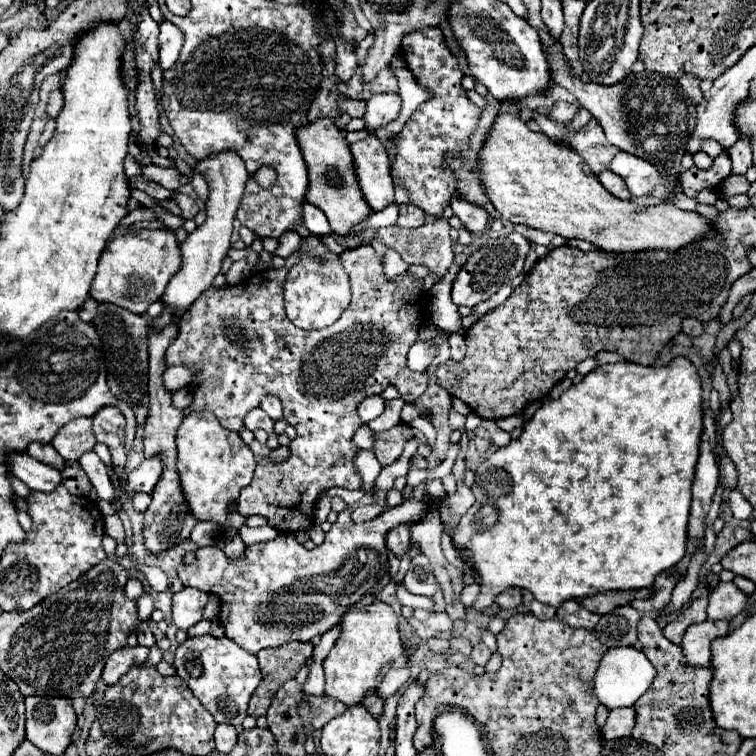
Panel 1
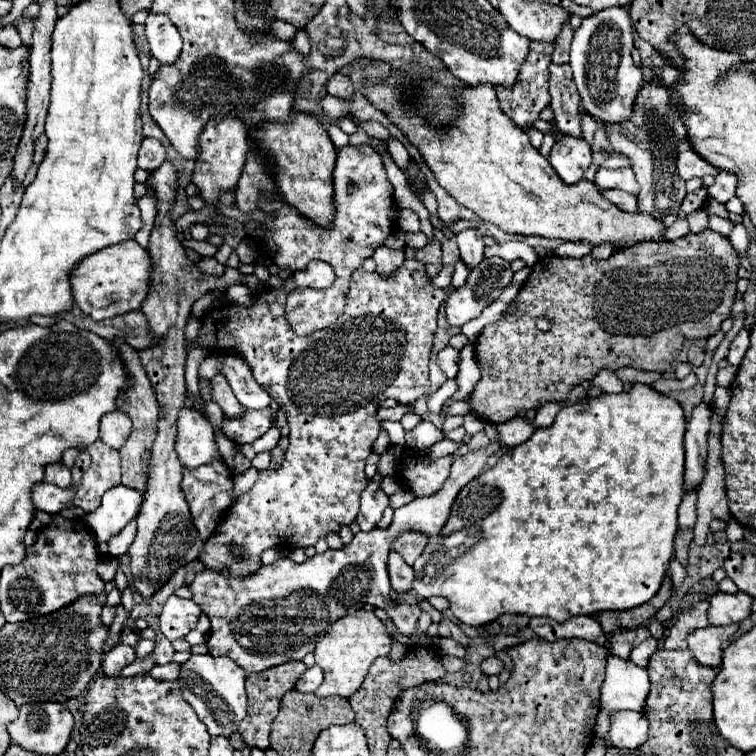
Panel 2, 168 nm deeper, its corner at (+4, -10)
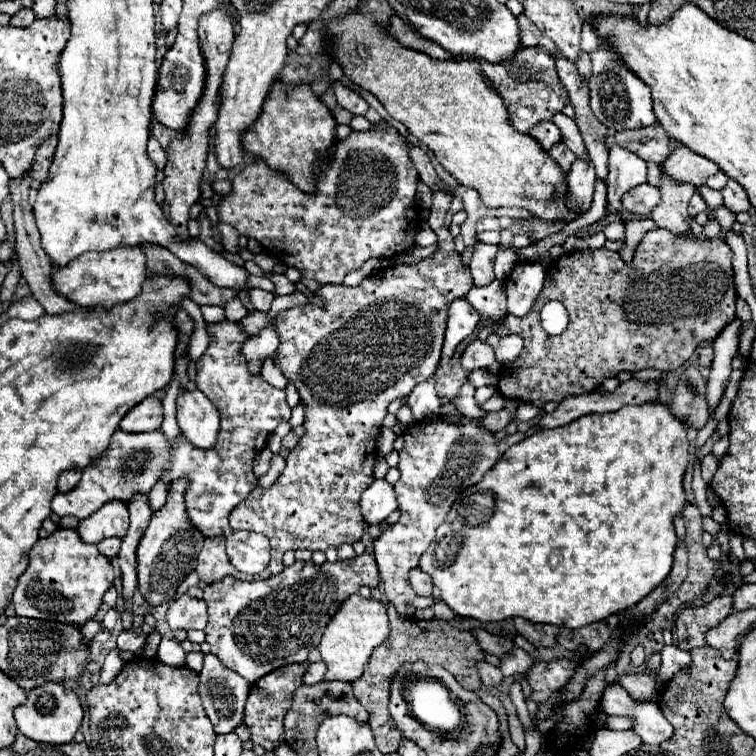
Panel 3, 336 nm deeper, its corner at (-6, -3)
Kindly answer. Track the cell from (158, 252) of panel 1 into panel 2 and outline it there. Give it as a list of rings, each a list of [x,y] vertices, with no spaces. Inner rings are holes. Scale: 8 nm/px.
[[[134,240],[94,252],[92,256],[80,260],[70,272],[74,302],[92,320],[106,320],[118,314],[140,310],[150,286],[150,268],[152,262],[148,250],[138,246]]]

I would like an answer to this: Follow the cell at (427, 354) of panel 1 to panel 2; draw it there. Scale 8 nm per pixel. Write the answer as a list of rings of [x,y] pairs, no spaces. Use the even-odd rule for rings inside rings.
[[[448,346],[448,348],[444,348],[438,354],[436,362],[438,362],[438,366],[444,370],[444,374],[448,378],[456,378],[456,374],[458,374],[458,362],[460,362],[460,350]]]

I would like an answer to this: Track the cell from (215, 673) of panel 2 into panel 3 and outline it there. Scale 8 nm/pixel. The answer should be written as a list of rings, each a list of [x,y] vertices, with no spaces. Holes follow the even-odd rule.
[[[212,653],[204,655],[204,667],[198,673],[198,677],[200,677],[198,693],[202,697],[202,705],[204,705],[210,721],[214,725],[214,731],[218,735],[234,731],[244,719],[244,705],[246,705],[246,697],[250,693],[250,683],[244,677],[240,677],[238,673],[234,673],[232,669],[226,669],[226,665],[222,665],[222,661],[218,661],[218,657],[214,657]]]

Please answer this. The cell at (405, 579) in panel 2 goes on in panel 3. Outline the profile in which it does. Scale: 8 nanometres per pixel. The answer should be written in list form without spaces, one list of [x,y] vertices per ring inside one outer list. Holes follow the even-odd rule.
[[[414,567],[410,571],[410,583],[412,583],[412,589],[418,593],[418,595],[424,595],[424,597],[430,597],[432,595],[432,581],[430,581],[430,575],[424,573],[420,567]]]

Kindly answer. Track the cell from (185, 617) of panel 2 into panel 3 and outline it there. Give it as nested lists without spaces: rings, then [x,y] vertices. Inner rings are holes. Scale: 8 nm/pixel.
[[[184,593],[182,597],[178,597],[176,601],[170,603],[166,619],[168,619],[168,625],[172,631],[176,631],[176,629],[184,629],[184,631],[204,629],[206,621],[208,621],[206,601]]]

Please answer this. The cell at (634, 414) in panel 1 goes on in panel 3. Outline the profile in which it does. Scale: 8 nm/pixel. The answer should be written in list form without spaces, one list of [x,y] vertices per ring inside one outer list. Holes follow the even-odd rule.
[[[650,401],[650,405],[624,405],[622,409],[606,415],[584,415],[572,423],[556,429],[540,429],[524,441],[512,445],[498,463],[482,477],[478,485],[464,489],[454,501],[446,521],[436,531],[436,541],[422,553],[420,569],[432,577],[432,583],[442,591],[446,605],[462,617],[472,617],[478,621],[502,621],[508,617],[524,617],[534,623],[552,623],[558,627],[578,629],[600,621],[612,613],[626,611],[634,607],[642,597],[646,597],[658,583],[662,583],[672,569],[672,555],[676,549],[674,519],[682,515],[686,505],[684,493],[684,473],[688,467],[690,443],[686,437],[686,427],[664,403]]]

